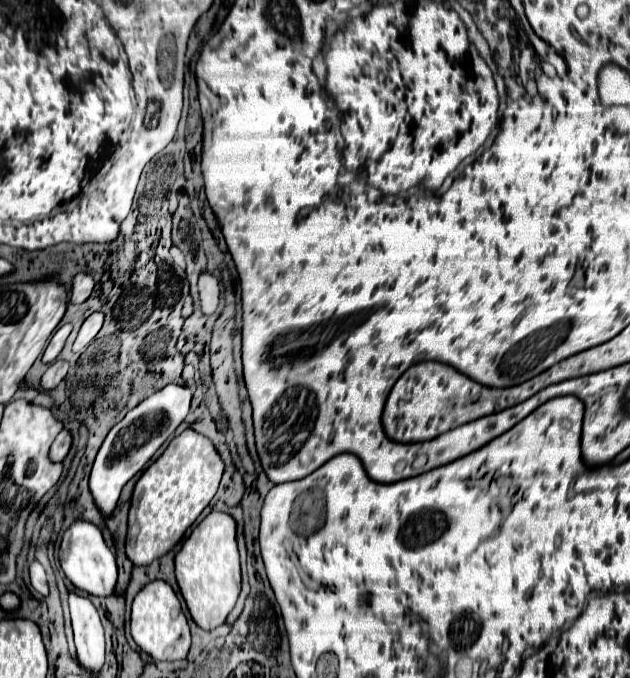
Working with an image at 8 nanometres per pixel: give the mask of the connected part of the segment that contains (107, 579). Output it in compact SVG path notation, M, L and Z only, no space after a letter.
M83 519L73 521L63 535L59 557L61 557L61 567L75 589L87 591L89 595L97 595L97 597L113 595L115 583L117 583L117 561L111 549L107 547L103 533L97 525Z

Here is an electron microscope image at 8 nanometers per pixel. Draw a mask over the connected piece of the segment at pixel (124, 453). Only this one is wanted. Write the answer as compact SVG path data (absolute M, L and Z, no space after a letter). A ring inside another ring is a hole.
M171 383L171 385L163 387L161 391L153 393L151 397L147 397L145 401L141 401L109 431L109 435L105 437L105 441L97 453L97 459L95 459L95 465L91 471L91 479L89 479L89 487L93 491L95 503L105 517L113 515L125 483L145 467L145 463L155 455L155 451L185 421L187 413L191 411L191 399L193 399L193 391L189 387Z

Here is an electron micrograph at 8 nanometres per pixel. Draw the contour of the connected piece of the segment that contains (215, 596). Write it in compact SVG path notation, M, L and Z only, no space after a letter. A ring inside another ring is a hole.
M221 511L209 513L193 529L191 537L185 539L181 551L177 553L175 575L193 621L207 631L223 625L241 593L241 563L235 519Z

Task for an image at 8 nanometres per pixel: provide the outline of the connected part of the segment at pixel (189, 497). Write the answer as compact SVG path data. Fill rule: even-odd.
M185 429L169 443L163 455L141 475L133 491L125 545L127 557L133 561L133 565L153 563L181 541L185 531L215 497L223 469L223 459L213 443L193 429Z

